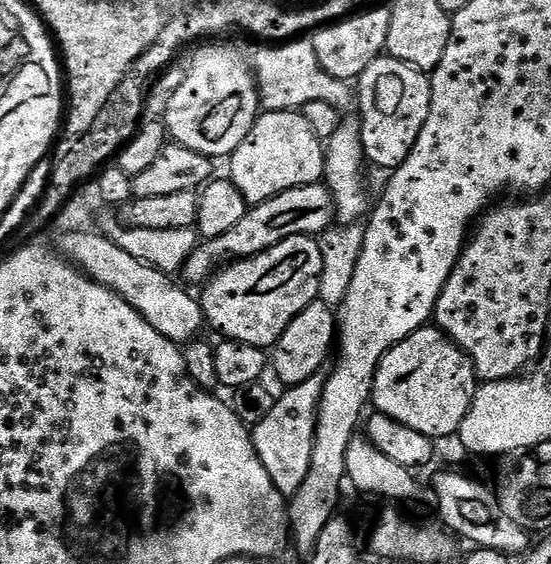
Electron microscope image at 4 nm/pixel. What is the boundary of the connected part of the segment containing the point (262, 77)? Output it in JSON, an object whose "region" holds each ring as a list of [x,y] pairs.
{"region":[[[294,39],[289,43],[278,43],[266,47],[255,61],[252,61],[252,72],[258,86],[260,105],[266,111],[301,111],[308,103],[316,99],[324,103],[332,103],[345,110],[345,105],[352,101],[352,89],[340,79],[332,79],[328,71],[320,67],[320,59],[316,59],[316,51],[309,39]]]}

